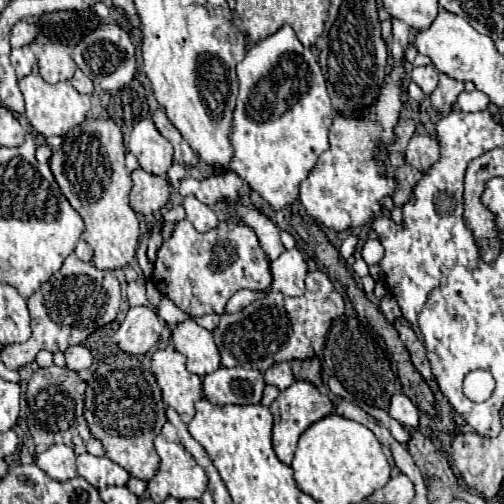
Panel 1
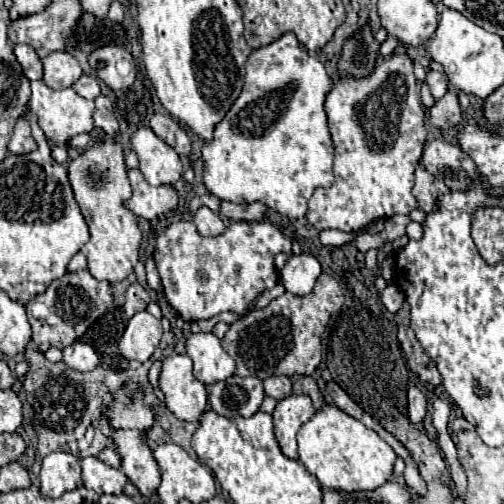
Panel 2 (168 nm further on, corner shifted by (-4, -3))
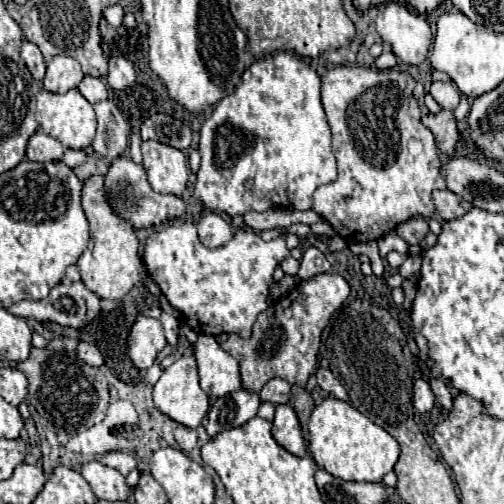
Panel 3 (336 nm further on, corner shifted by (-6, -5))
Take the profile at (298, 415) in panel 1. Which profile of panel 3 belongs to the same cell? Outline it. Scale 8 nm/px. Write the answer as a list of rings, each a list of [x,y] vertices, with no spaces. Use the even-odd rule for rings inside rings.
[[[276,405],[276,417],[272,423],[274,423],[272,437],[276,439],[278,445],[282,445],[286,451],[290,451],[296,457],[308,455],[298,417],[290,405]]]

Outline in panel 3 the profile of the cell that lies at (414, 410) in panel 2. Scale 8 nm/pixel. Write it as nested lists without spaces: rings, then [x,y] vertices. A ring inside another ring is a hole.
[[[416,379],[414,381],[414,409],[420,413],[426,413],[434,407],[434,393],[430,389],[430,383],[426,379]]]

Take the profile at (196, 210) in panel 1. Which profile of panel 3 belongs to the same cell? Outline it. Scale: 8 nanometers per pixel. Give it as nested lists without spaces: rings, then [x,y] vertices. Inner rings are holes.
[[[208,211],[196,223],[196,227],[198,227],[198,237],[200,237],[202,245],[208,249],[218,249],[218,247],[226,245],[234,235],[232,227],[224,221],[224,217],[214,211]]]

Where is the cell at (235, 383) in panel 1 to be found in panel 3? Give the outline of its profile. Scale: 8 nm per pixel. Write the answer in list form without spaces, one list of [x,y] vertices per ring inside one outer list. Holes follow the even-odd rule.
[[[244,389],[216,399],[208,411],[208,425],[206,425],[208,437],[212,439],[222,431],[244,425],[246,421],[256,417],[258,407],[260,407],[258,395],[248,393]]]

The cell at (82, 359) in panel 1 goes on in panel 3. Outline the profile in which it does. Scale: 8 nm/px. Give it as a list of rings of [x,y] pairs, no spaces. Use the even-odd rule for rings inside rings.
[[[86,341],[78,343],[78,355],[80,355],[80,359],[84,359],[84,363],[88,363],[92,367],[98,367],[98,365],[104,363],[104,357],[102,357],[100,349],[92,343],[86,343]]]

